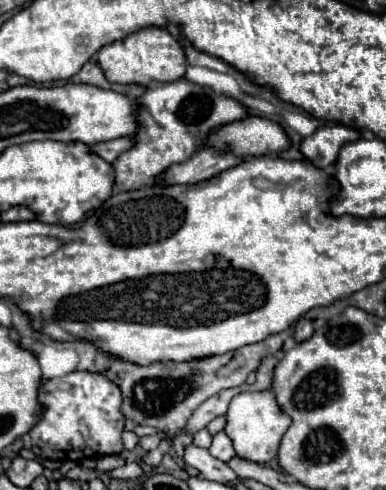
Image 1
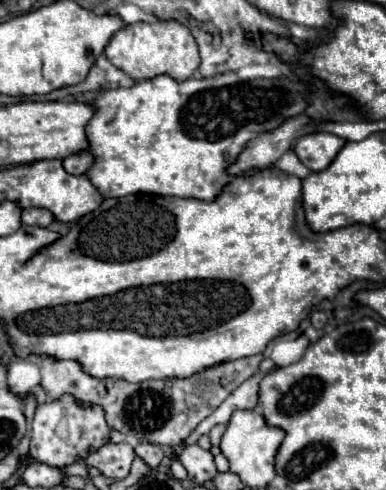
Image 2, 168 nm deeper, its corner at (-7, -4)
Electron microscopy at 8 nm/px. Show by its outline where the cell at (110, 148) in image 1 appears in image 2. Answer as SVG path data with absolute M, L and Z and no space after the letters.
M76 153L76 155L68 155L62 163L64 163L64 171L68 171L70 175L84 175L86 169L92 165L92 155L90 153Z

